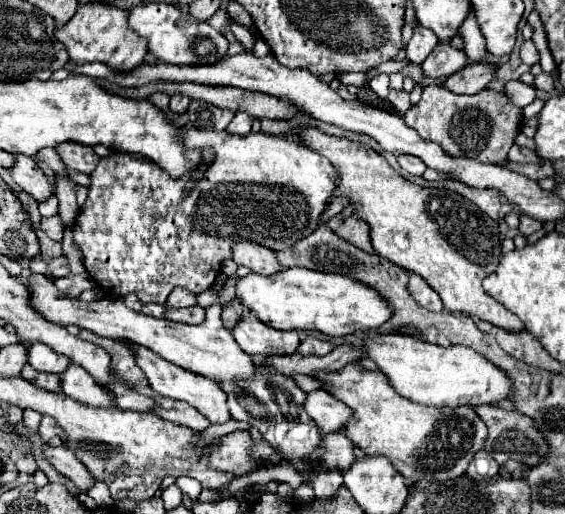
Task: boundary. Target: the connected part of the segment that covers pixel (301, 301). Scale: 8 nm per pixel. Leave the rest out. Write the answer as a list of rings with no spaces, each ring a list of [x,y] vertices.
[[[291,267],[291,269],[283,269],[275,275],[257,275],[257,273],[249,273],[245,277],[235,277],[235,289],[237,289],[237,299],[241,301],[243,307],[247,307],[249,311],[253,311],[265,325],[281,329],[281,331],[323,331],[327,335],[347,335],[353,331],[367,331],[367,329],[377,329],[379,325],[383,325],[389,317],[391,317],[391,309],[387,305],[387,301],[383,301],[379,297],[377,291],[373,291],[371,287],[353,281],[345,275],[333,275],[333,273],[321,273],[321,271],[311,271],[311,269],[303,269],[303,267]]]

